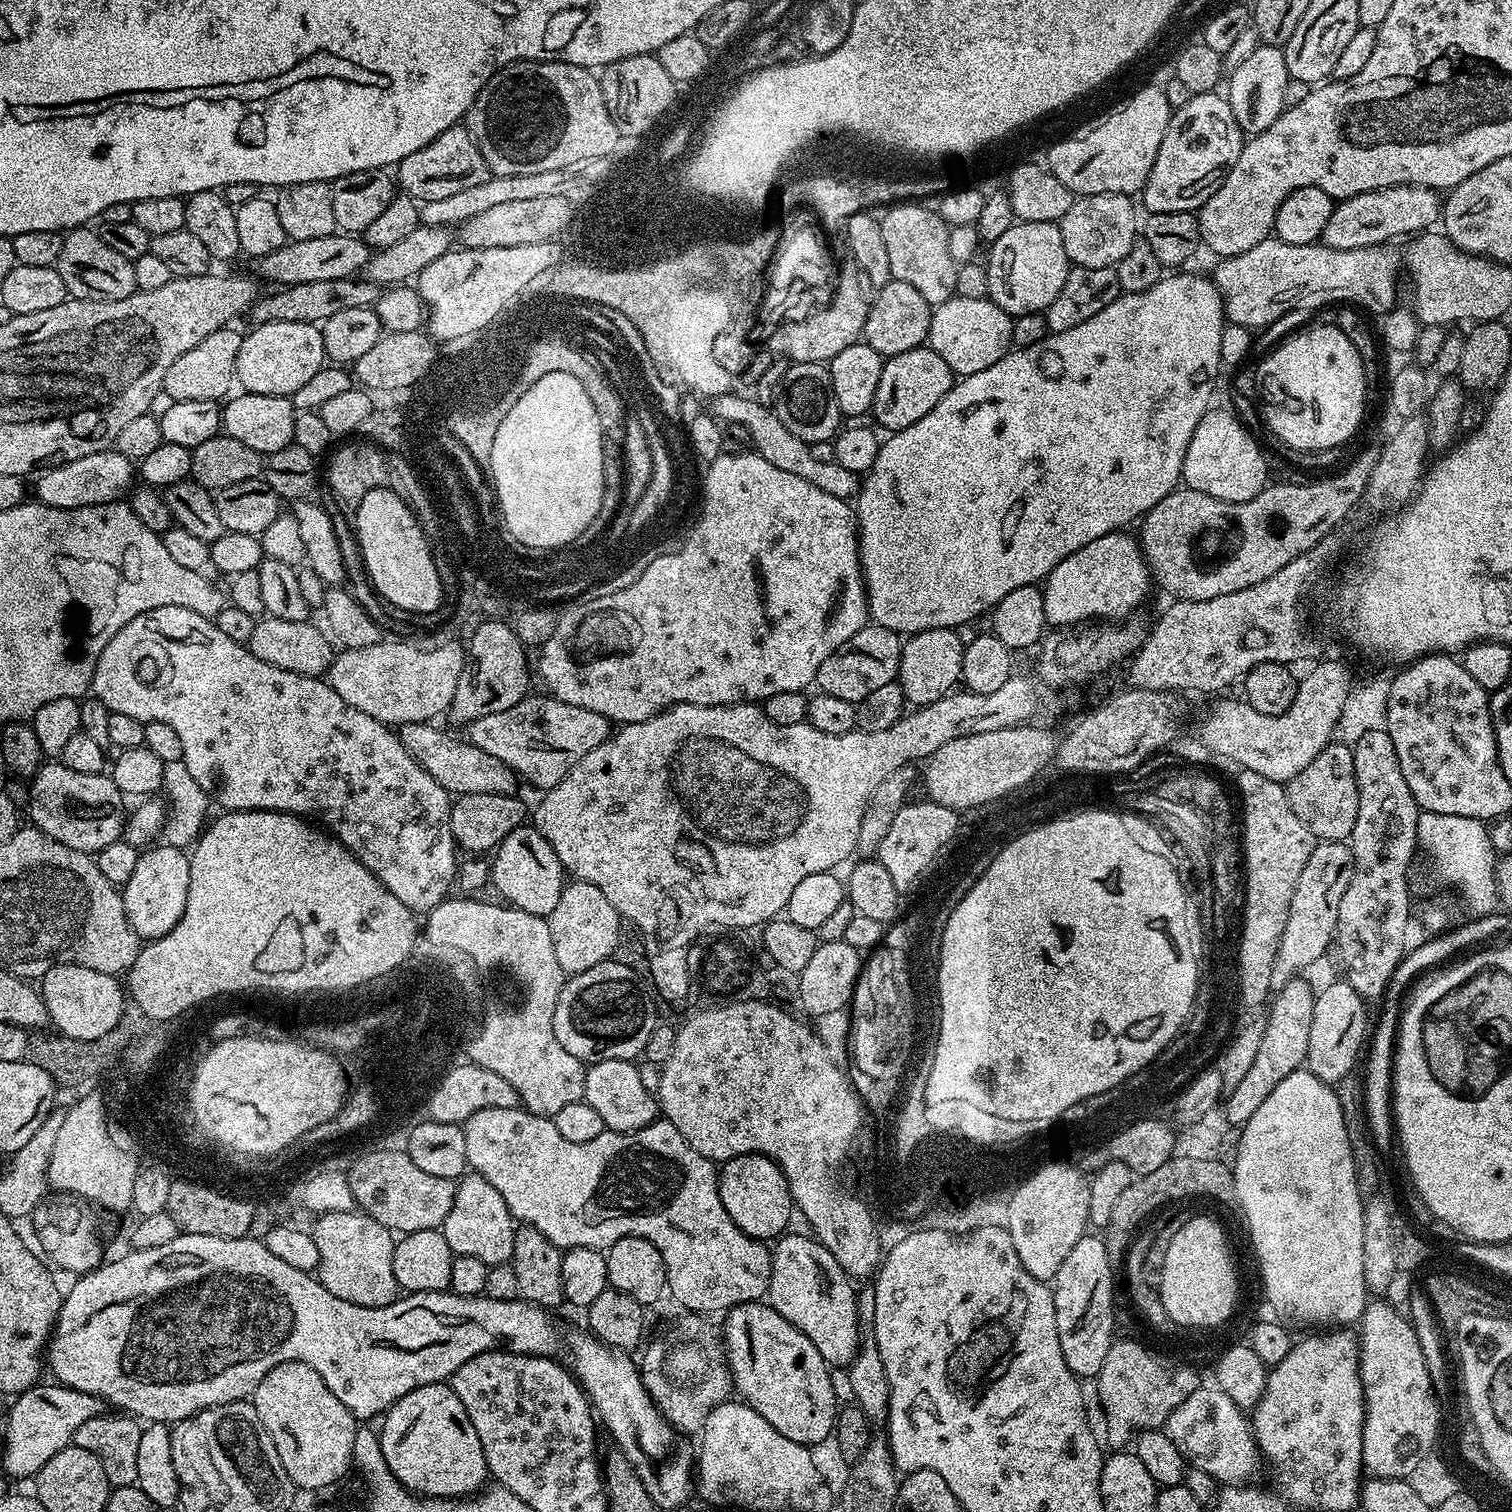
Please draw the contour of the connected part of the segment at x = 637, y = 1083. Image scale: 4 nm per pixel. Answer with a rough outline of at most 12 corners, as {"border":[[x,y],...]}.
{"border":[[631,1060],[584,1073],[584,1100],[609,1132],[658,1119]]}

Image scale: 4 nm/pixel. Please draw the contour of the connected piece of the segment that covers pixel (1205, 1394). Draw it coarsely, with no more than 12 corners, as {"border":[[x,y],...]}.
{"border":[[1202,1386],[1164,1428],[1185,1461],[1226,1486],[1260,1472],[1249,1417]]}

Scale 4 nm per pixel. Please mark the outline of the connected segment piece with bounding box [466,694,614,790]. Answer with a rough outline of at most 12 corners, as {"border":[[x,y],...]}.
{"border":[[551,694],[466,728],[478,750],[539,790],[614,731]]}

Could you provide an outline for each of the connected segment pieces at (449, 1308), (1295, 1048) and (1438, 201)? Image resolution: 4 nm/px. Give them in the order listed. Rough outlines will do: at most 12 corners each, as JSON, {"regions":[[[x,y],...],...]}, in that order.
{"regions":[[[179,1234],[67,1289],[65,1388],[168,1424],[306,1362],[357,1421],[559,1357],[660,1510],[694,1452],[627,1351],[523,1298],[334,1298]],[[1314,988],[1271,999],[1258,1054],[1223,1097],[1229,1125],[1254,1118],[1308,1058]],[[1407,184],[1339,201],[1322,242],[1384,246],[1441,219],[1442,196]]]}

